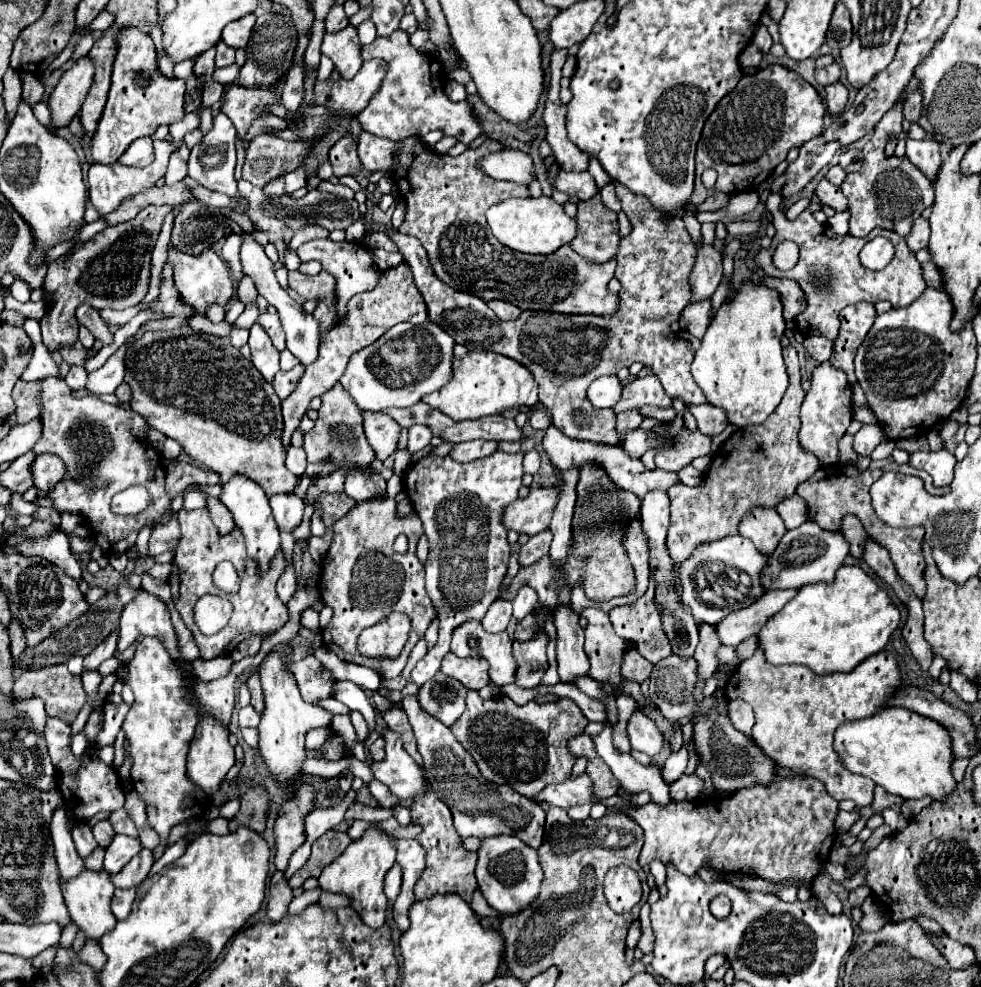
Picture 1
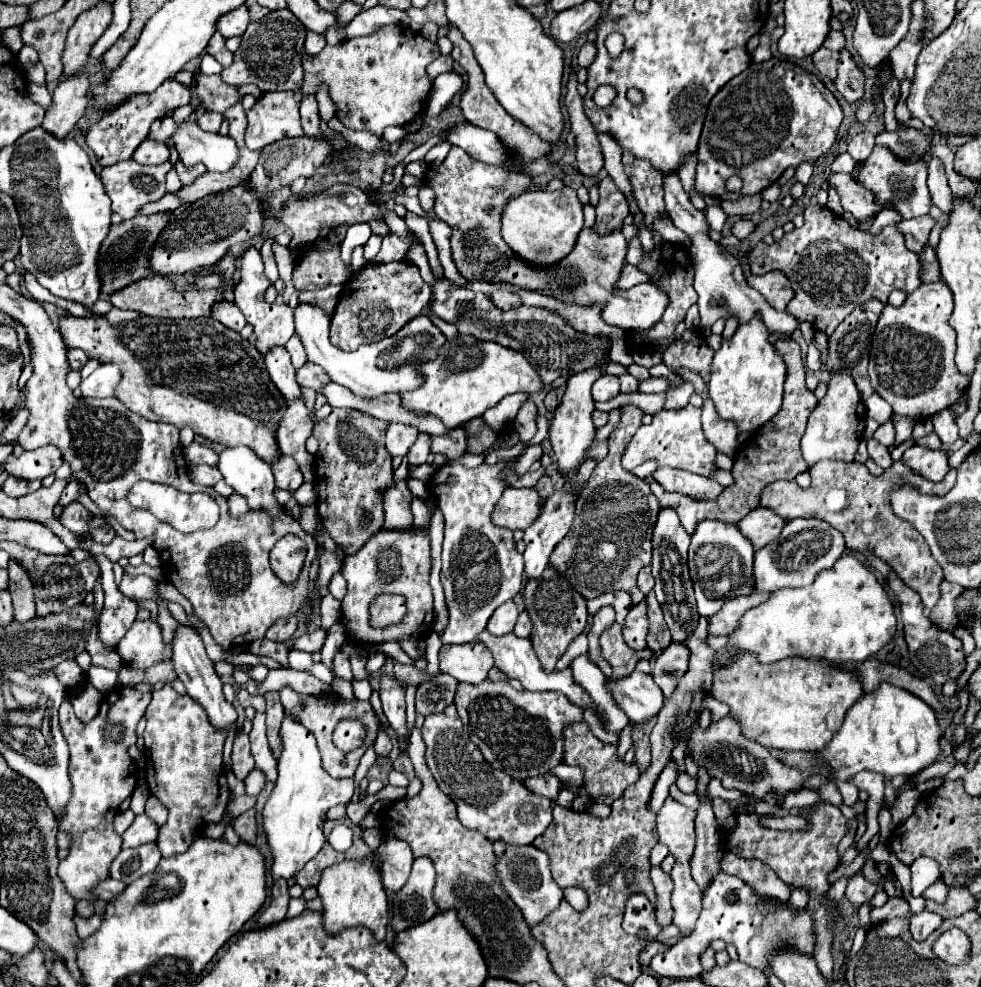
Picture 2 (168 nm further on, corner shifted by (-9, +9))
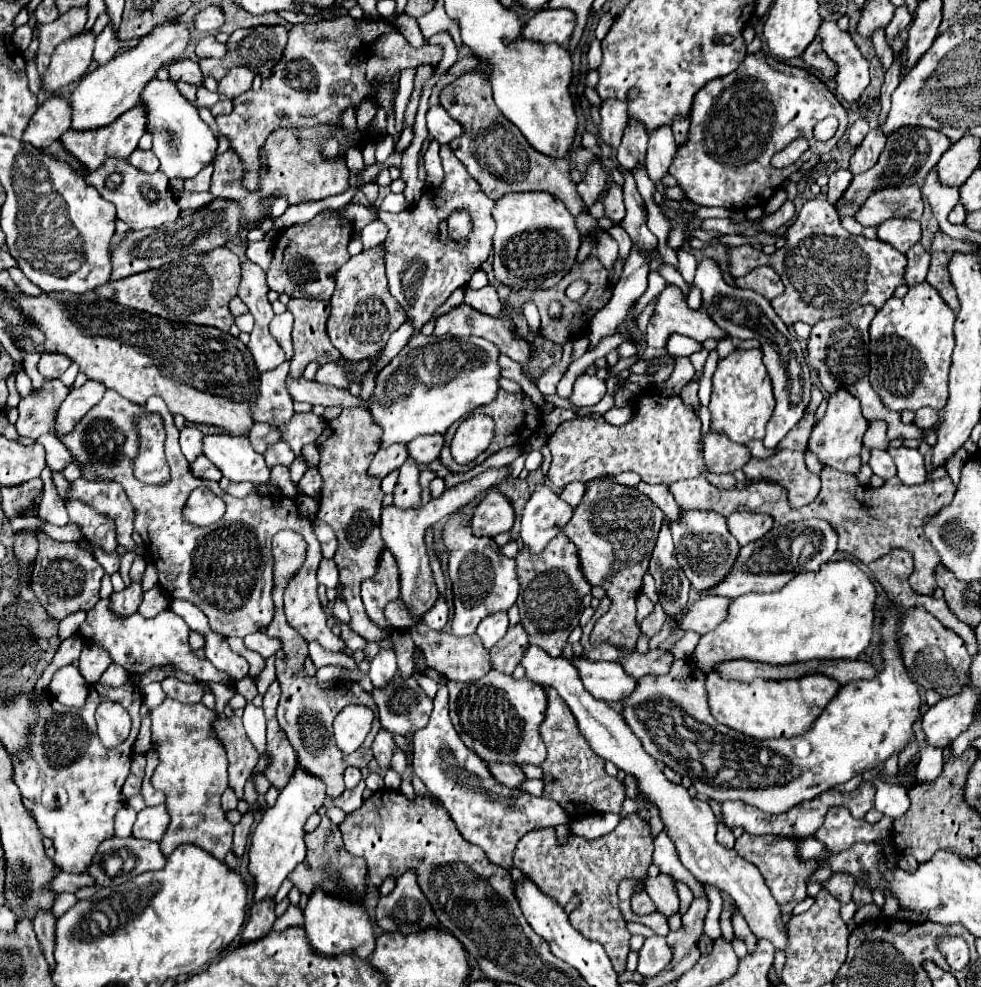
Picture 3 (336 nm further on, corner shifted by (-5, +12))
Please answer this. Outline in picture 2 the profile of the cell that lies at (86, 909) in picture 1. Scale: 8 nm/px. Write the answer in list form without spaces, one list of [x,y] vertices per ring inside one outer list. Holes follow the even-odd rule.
[[[116,687],[110,691],[102,705],[100,713],[92,723],[82,725],[72,711],[68,701],[60,707],[60,727],[70,747],[70,781],[72,781],[72,799],[64,811],[62,821],[58,823],[60,831],[74,835],[70,855],[60,861],[58,875],[66,885],[66,891],[74,899],[86,899],[96,903],[96,883],[108,879],[108,867],[112,859],[120,853],[122,837],[112,829],[112,819],[118,811],[118,805],[128,799],[136,787],[136,767],[128,757],[126,749],[136,743],[136,723],[142,719],[150,703],[150,693],[138,693],[132,687]],[[108,723],[118,723],[122,727],[122,739],[106,739],[104,729]]]

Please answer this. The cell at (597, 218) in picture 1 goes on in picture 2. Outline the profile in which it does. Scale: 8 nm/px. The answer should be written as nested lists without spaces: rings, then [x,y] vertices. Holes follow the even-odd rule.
[[[610,177],[602,179],[598,183],[598,189],[600,189],[600,201],[596,205],[596,221],[594,221],[592,229],[598,235],[610,235],[612,231],[616,231],[624,225],[624,219],[628,217],[630,207],[626,203],[626,197],[612,183]]]

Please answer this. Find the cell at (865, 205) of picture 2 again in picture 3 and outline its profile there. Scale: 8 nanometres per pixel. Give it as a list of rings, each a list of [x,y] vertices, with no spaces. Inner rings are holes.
[[[918,186],[906,188],[884,188],[874,192],[856,214],[862,226],[880,226],[890,218],[912,218],[920,220],[924,210],[922,194]]]

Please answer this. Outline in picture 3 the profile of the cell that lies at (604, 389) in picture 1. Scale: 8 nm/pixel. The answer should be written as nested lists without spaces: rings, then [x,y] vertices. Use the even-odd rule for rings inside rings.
[[[582,374],[576,382],[574,382],[574,390],[570,394],[570,404],[576,406],[576,408],[582,408],[582,406],[594,406],[598,404],[606,394],[606,384],[604,380],[596,378],[596,376],[588,376],[588,374]]]

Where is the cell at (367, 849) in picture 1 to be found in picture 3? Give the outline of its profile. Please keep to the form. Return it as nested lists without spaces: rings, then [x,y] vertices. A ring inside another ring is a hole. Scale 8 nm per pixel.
[[[314,890],[304,908],[304,924],[302,924],[310,948],[320,956],[340,956],[352,954],[356,958],[366,960],[374,950],[374,932],[368,920],[364,904],[348,904],[346,900],[338,900],[328,896],[322,890]]]

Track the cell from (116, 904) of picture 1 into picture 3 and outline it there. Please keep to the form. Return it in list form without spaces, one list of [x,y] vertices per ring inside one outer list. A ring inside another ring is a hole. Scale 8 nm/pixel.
[[[62,870],[48,882],[48,890],[52,892],[76,892],[78,888],[84,888],[84,886],[96,886],[96,884],[86,874],[70,874]]]

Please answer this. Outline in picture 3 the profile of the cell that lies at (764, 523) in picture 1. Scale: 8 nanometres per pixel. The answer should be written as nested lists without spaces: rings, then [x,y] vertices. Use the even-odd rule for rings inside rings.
[[[734,512],[726,518],[730,534],[738,540],[740,546],[746,546],[758,538],[762,538],[774,524],[768,514],[752,514],[752,512]]]

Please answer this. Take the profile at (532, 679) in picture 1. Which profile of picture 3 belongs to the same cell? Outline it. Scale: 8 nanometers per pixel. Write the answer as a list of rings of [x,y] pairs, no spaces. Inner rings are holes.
[[[556,534],[548,548],[540,554],[528,552],[528,548],[520,548],[516,562],[516,576],[520,582],[518,594],[518,610],[522,618],[522,628],[528,632],[530,644],[542,648],[550,656],[560,656],[572,628],[580,622],[584,612],[582,598],[592,590],[584,574],[580,572],[580,556],[578,548],[568,540],[566,534]]]

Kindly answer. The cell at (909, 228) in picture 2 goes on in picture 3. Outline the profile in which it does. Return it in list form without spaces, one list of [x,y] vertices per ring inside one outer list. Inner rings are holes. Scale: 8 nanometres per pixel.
[[[886,220],[878,226],[878,238],[892,244],[902,254],[920,242],[920,222],[914,220]]]

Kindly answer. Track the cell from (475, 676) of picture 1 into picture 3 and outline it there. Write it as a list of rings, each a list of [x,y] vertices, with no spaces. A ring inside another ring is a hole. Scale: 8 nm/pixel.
[[[418,622],[412,630],[412,640],[416,646],[422,648],[424,652],[424,658],[426,658],[426,664],[434,670],[438,670],[440,674],[444,674],[448,680],[454,680],[454,682],[472,682],[472,680],[478,680],[482,678],[484,674],[488,674],[492,670],[492,662],[490,662],[490,654],[488,650],[482,646],[480,638],[476,634],[472,636],[464,636],[464,638],[458,638],[450,632],[438,632],[438,630],[432,630],[428,628],[424,622]]]

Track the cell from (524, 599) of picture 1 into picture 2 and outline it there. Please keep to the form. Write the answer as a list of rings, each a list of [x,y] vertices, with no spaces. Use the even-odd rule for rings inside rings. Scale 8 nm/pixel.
[[[554,491],[542,507],[540,517],[524,531],[524,575],[538,579],[548,567],[548,557],[556,543],[568,533],[574,519],[574,499],[570,493]]]

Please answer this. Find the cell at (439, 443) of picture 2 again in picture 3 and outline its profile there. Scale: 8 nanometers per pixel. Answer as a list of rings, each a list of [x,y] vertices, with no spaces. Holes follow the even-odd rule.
[[[416,436],[406,444],[408,458],[416,460],[416,464],[428,464],[440,456],[444,438],[442,436]]]

